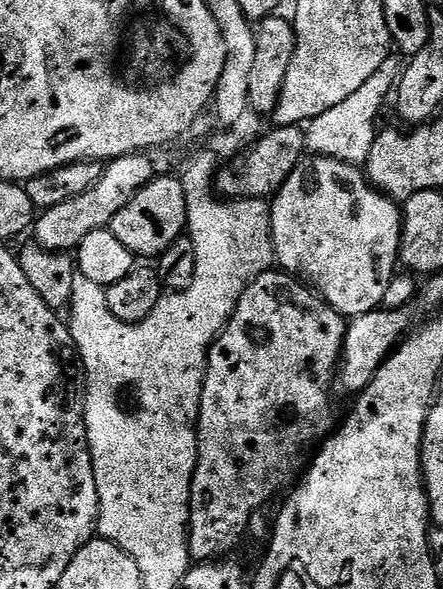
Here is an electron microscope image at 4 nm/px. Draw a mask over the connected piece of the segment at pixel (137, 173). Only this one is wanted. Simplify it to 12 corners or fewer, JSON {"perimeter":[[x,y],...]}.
{"perimeter":[[146,152],[115,158],[91,190],[41,211],[37,245],[74,252],[154,181]]}

